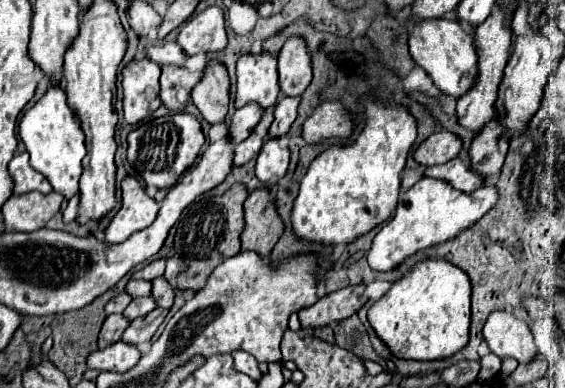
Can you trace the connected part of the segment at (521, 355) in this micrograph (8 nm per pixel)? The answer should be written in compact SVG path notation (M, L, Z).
M510 311L490 313L482 335L490 351L498 357L514 357L518 363L526 363L536 355L534 337L526 321Z

